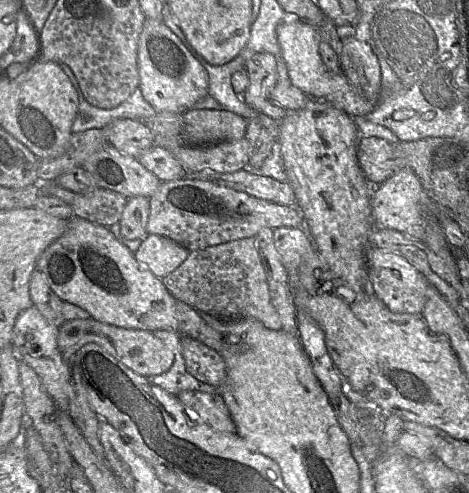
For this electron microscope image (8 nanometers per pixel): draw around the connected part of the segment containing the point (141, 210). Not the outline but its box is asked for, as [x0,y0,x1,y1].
[120,196,150,240]

